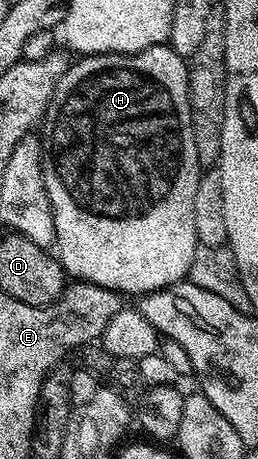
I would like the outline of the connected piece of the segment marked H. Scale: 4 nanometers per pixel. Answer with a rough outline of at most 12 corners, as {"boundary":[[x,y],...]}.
{"boundary":[[171,45],[73,61],[44,111],[55,257],[188,277],[202,167]]}

